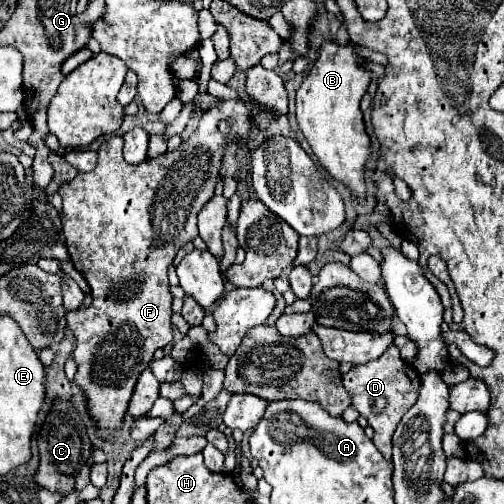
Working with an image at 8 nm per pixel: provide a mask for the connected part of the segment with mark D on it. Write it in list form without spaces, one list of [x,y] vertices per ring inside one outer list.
[[[390,345],[386,353],[366,365],[352,367],[346,375],[342,375],[342,383],[352,397],[352,407],[368,419],[368,425],[374,429],[374,445],[384,455],[386,461],[392,457],[392,435],[402,419],[402,415],[416,403],[420,391],[420,375],[414,371],[410,363],[400,357],[396,345]]]

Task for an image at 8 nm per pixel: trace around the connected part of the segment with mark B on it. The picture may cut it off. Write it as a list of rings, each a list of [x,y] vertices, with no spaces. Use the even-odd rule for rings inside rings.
[[[324,43],[320,49],[320,57],[318,61],[312,65],[312,69],[308,71],[308,77],[304,79],[304,83],[300,85],[298,93],[296,93],[296,119],[298,125],[308,141],[308,145],[312,147],[314,155],[318,157],[318,161],[322,163],[322,167],[340,183],[344,183],[352,195],[358,199],[360,205],[366,203],[366,165],[370,161],[372,155],[372,147],[370,147],[370,137],[366,133],[364,121],[362,121],[362,111],[360,111],[360,99],[368,89],[370,83],[370,73],[358,67],[360,57],[354,53],[352,43],[346,45],[338,45],[338,43]]]

